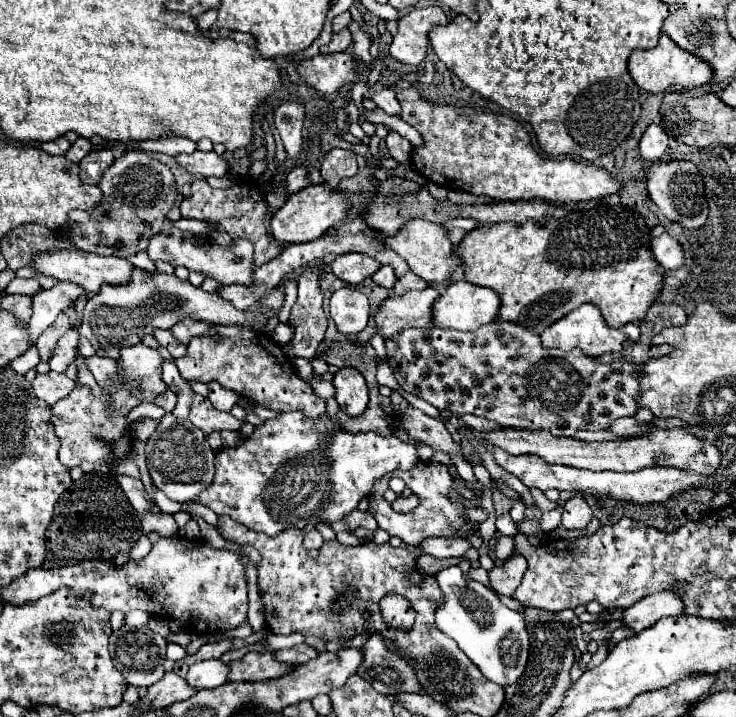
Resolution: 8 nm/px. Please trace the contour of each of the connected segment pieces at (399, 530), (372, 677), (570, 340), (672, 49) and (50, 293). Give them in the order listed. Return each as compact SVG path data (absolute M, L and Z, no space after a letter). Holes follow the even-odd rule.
M418 464L418 468L412 468L410 472L390 472L390 476L382 476L378 484L374 486L374 492L370 492L370 514L376 518L378 526L386 530L390 536L398 536L402 542L410 546L420 546L426 538L442 536L442 538L464 538L470 532L476 532L478 528L466 520L466 506L460 500L450 498L452 492L452 476L448 472L448 466L444 464ZM392 476L404 478L406 486L412 494L420 498L418 508L414 508L408 514L400 514L392 508L390 502L384 500L384 492L390 488L388 482Z
M372 634L362 648L364 662L358 668L358 674L368 680L374 690L386 696L422 690L422 684L416 676L416 668L406 658L400 658L394 650L390 650L382 634Z
M582 304L574 312L566 314L564 318L556 320L554 324L550 324L550 328L546 328L546 332L540 334L540 338L542 338L542 346L546 346L546 348L560 348L560 350L582 348L588 356L596 358L606 352L620 352L622 342L626 340L626 334L620 328L610 328L606 324L600 308L596 308L594 304Z
M668 34L660 36L660 42L656 48L650 50L634 50L628 58L628 72L634 78L634 82L646 90L646 92L666 92L666 90L690 90L702 84L708 84L714 76L714 70L710 64L696 54L682 50L680 46L674 44L674 40Z
M58 282L54 288L42 290L40 294L36 294L34 296L34 314L28 322L30 336L34 336L34 340L36 340L54 322L58 312L76 306L76 300L84 294L86 294L86 290L74 282Z

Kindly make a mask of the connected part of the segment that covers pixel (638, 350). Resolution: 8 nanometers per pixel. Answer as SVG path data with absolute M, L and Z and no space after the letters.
M642 322L642 336L640 340L636 342L626 342L624 346L624 356L626 360L630 362L646 362L646 360L652 360L652 358L658 358L658 356L664 356L664 354L670 354L672 352L672 346L668 344L656 344L652 342L652 336L654 336L654 330L652 330L652 324L650 322Z

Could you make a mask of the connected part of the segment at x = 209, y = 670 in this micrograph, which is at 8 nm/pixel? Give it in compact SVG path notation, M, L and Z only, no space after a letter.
M202 660L189 667L186 680L196 688L218 688L228 682L230 668L222 660Z

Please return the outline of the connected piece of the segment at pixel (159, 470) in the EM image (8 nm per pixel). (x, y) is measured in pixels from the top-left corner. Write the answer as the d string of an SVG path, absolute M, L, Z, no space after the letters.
M166 414L152 436L146 442L146 462L152 482L174 502L192 502L204 492L214 480L214 458L216 452L210 448L206 434L194 428L188 420L178 420Z

